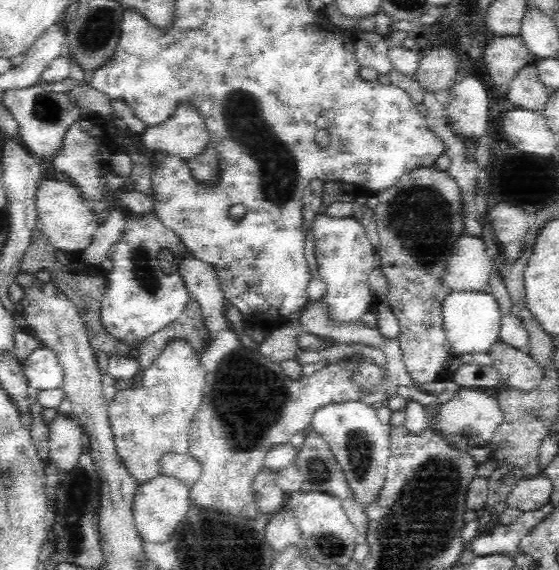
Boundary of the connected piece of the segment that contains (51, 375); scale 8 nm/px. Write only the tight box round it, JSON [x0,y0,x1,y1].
[24,348,64,390]

